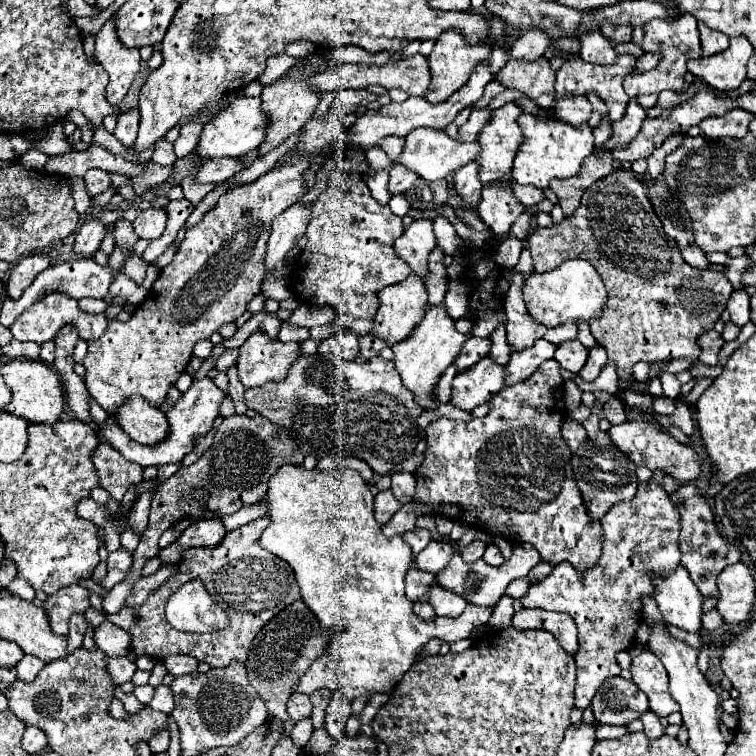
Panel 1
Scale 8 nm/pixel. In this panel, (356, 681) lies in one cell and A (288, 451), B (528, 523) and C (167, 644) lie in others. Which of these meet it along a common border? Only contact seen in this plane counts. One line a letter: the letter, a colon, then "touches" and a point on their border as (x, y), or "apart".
A: touches (275, 472)
B: touches (388, 536)
C: touches (279, 557)

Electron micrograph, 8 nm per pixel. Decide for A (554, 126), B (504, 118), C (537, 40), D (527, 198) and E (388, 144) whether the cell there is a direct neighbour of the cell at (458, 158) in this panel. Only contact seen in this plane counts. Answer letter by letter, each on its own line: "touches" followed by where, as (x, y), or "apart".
A: apart
B: touches (478, 149)
C: apart
D: apart
E: touches (401, 150)

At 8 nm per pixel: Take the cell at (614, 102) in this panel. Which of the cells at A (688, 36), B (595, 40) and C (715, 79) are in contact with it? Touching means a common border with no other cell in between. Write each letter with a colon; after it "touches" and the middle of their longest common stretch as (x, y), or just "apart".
A: touches (623, 86)
B: touches (611, 62)
C: apart

